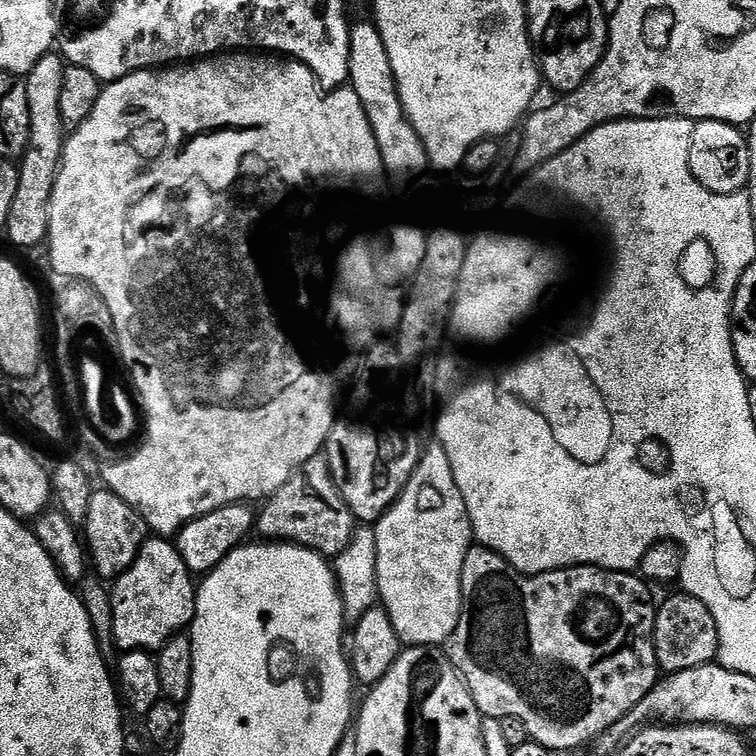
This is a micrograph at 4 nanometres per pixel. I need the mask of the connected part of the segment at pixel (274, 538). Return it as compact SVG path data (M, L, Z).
M323 458L308 460L273 496L263 501L262 507L264 513L261 516L259 513L258 516L258 532L260 528L261 534L264 535L261 537L265 541L297 544L325 558L334 558L339 552L346 550L358 528L352 511L344 507L344 501L340 499L335 486L332 485L332 475L329 473L328 463Z

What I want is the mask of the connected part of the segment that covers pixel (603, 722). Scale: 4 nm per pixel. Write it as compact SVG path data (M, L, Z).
M474 546L466 554L466 562L462 566L462 598L460 599L460 621L456 629L452 631L452 636L448 639L446 645L446 655L448 661L456 668L464 685L470 690L470 694L474 698L474 702L478 706L481 717L489 720L517 720L522 722L522 726L526 726L529 737L535 740L537 744L541 744L543 748L548 749L549 753L556 752L572 752L575 748L580 748L583 744L591 745L606 730L610 730L610 726L614 726L614 722L618 722L626 714L630 714L630 710L634 710L634 706L638 706L638 702L642 702L642 698L646 698L646 694L650 694L650 690L655 686L656 681L661 679L662 669L660 663L656 661L656 610L657 605L652 604L653 589L639 575L630 572L607 572L604 568L560 568L557 572L543 572L540 576L526 576L522 572L517 572L507 562L502 559L496 552L491 552L488 548Z

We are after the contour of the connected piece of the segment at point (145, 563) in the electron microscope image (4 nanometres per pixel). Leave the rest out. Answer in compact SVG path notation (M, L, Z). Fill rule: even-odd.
M148 538L138 558L111 585L112 638L121 653L155 653L172 636L179 636L191 625L196 609L193 573L168 538Z

